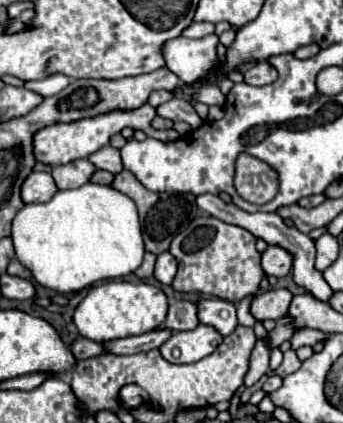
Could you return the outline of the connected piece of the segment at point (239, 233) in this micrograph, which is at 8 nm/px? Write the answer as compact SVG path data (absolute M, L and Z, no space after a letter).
M197 216L175 234L169 252L177 256L179 262L179 270L171 284L177 292L199 292L237 304L259 290L263 278L261 254L255 248L255 236L241 226L227 224L213 216Z

